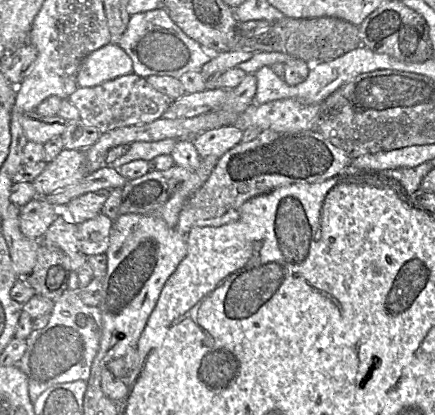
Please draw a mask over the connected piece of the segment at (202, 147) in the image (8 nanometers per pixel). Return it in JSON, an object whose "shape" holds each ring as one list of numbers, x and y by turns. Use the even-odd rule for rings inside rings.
{"shape":[[226,125,213,130,209,130,197,135,193,140,194,146,199,154,199,156,203,159,208,156,216,156,220,158,224,155,228,150,236,146,241,142,243,131,234,125]]}

